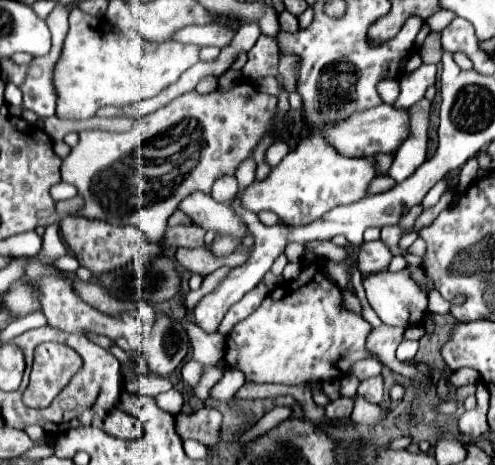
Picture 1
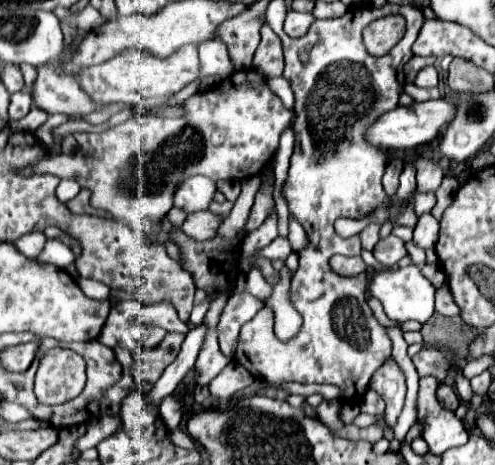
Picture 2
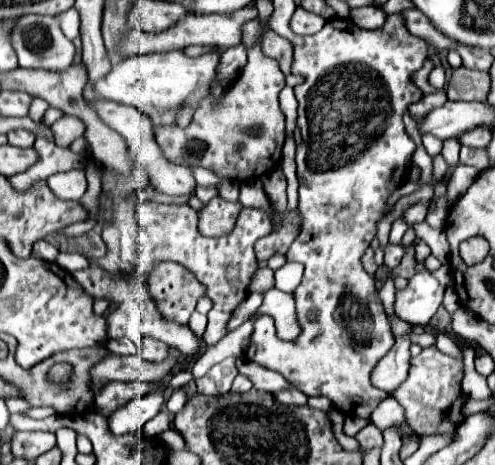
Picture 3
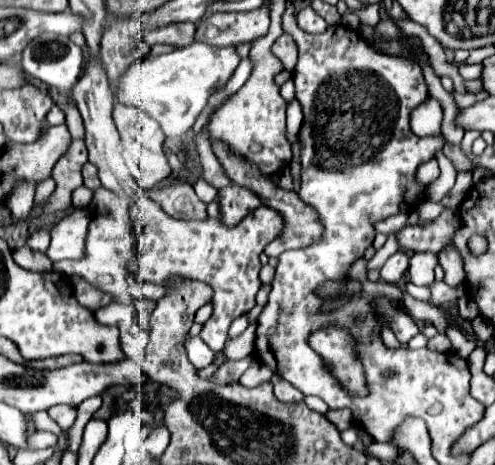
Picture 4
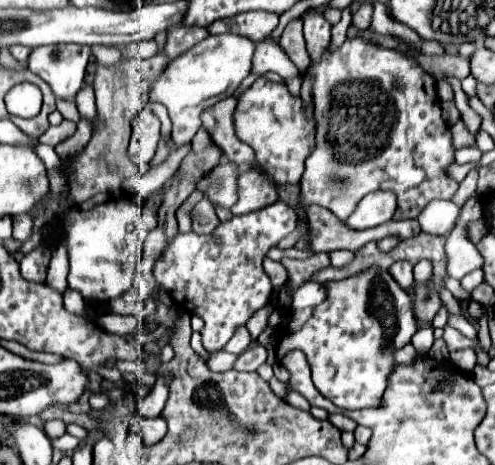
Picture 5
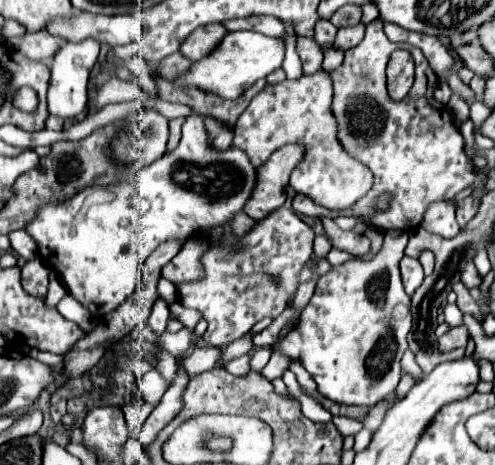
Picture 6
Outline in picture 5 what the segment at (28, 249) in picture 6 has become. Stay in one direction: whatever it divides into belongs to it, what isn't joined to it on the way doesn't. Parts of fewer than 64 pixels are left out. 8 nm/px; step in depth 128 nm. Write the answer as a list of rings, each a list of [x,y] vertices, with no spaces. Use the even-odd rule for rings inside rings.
[[[18,214],[14,216],[14,238],[24,242],[32,232],[32,216],[30,214]]]

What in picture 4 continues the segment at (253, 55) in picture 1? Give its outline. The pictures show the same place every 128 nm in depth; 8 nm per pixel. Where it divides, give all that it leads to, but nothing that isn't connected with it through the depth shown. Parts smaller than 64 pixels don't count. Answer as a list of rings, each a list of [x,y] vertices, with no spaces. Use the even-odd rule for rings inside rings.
[[[282,34],[282,36],[274,42],[274,56],[282,60],[284,70],[288,70],[288,72],[294,70],[298,52],[296,52],[296,44],[294,44],[292,36],[284,36],[284,34]]]

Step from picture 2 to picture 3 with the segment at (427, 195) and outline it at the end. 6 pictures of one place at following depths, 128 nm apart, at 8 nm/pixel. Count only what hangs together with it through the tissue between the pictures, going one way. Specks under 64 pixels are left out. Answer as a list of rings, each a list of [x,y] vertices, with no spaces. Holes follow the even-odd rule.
[[[420,200],[416,202],[414,206],[410,206],[406,212],[404,212],[404,220],[408,224],[414,224],[414,222],[422,222],[426,218],[426,212],[428,212],[428,206],[430,206],[430,200]]]

